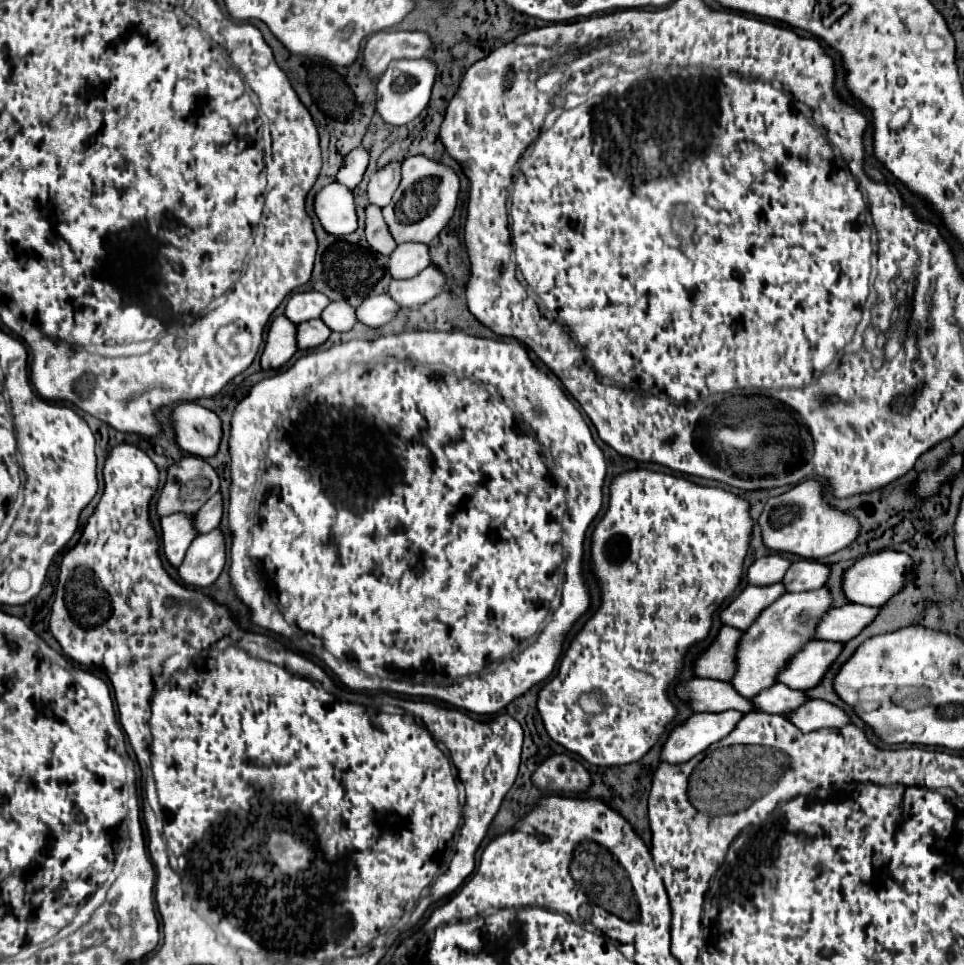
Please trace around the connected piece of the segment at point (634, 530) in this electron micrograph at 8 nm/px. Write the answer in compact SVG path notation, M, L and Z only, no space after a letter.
M636 469L621 476L617 476L611 484L611 500L609 500L609 512L601 518L593 532L593 544L590 545L589 564L591 573L596 583L601 588L603 602L599 610L587 620L583 630L573 638L569 650L565 652L565 658L561 658L559 674L553 676L551 682L545 684L545 688L539 692L537 708L541 712L543 724L549 732L549 736L565 746L569 752L579 754L589 764L595 766L623 766L641 760L651 746L659 740L659 736L665 732L665 726L675 718L675 708L667 698L667 686L673 678L677 678L683 656L687 650L695 644L707 638L711 630L711 616L713 612L723 604L727 596L731 596L741 580L741 566L743 558L747 554L747 546L751 540L751 518L749 518L749 506L739 496L725 492L721 488L709 488L709 486L697 486L685 478L677 478L663 472L653 472L646 469Z

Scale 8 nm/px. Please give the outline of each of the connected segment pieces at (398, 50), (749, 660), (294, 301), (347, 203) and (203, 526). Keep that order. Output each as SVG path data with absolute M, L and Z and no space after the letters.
M377 32L363 48L363 66L369 80L381 76L391 60L423 58L431 48L431 40L423 32Z
M819 588L819 590L811 590L811 592L799 592L799 594L783 594L781 598L777 598L771 606L767 606L757 620L743 632L739 646L737 646L737 668L733 678L729 680L731 686L735 688L737 694L741 694L743 698L753 698L755 694L759 694L761 690L765 690L767 686L773 686L777 682L777 674L783 670L783 666L791 660L791 654L795 654L805 642L809 642L815 634L817 622L819 618L831 608L831 594L827 588Z
M297 292L289 298L285 316L293 324L301 324L301 322L313 320L313 318L319 318L329 302L331 300L321 292Z
M337 182L325 186L315 196L313 210L327 234L345 236L357 230L353 192Z
M215 494L193 518L197 534L207 534L215 530L221 522L221 514L223 514L223 498L221 494Z

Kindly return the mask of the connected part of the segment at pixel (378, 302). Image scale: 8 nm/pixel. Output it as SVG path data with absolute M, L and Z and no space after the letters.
M379 294L363 300L363 304L357 308L357 320L369 328L379 328L391 322L397 310L399 306L395 306L395 302L387 298L387 294Z

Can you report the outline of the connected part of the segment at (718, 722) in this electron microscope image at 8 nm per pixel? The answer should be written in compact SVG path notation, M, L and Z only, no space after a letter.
M727 710L719 714L691 714L683 724L675 726L661 746L661 760L683 764L695 754L725 738L741 720L741 712Z

